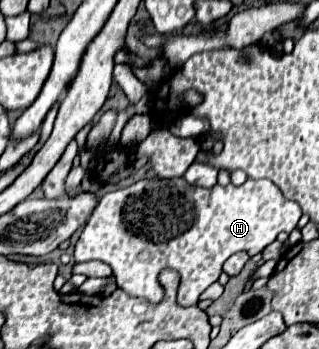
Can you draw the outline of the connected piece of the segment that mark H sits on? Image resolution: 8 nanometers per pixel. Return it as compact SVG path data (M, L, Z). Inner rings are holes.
M140 180L132 186L114 188L108 192L92 212L84 232L80 234L74 258L76 262L100 260L106 262L116 278L118 288L132 296L142 296L148 302L158 304L162 298L158 286L158 274L164 268L178 270L182 276L178 288L178 304L194 306L198 304L198 296L220 278L222 264L236 252L248 252L248 256L260 254L268 244L276 240L280 232L292 232L302 216L302 210L296 202L282 196L280 188L274 186L272 180L246 180L242 186L228 184L226 188L216 184L214 188L198 188L188 186L186 190L178 190L174 184L166 180Z

